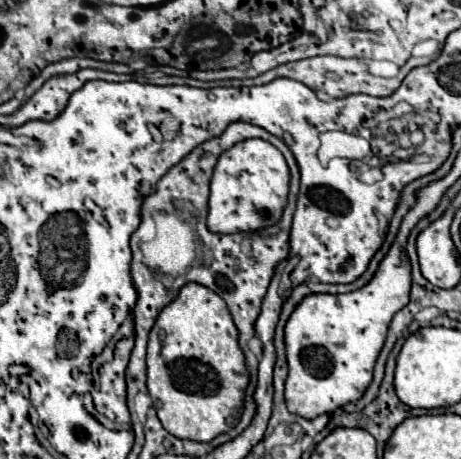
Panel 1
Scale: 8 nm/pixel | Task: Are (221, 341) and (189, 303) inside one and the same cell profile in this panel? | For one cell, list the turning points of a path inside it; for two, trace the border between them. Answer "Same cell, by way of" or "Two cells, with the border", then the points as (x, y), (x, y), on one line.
Same cell, by way of (204, 320)

